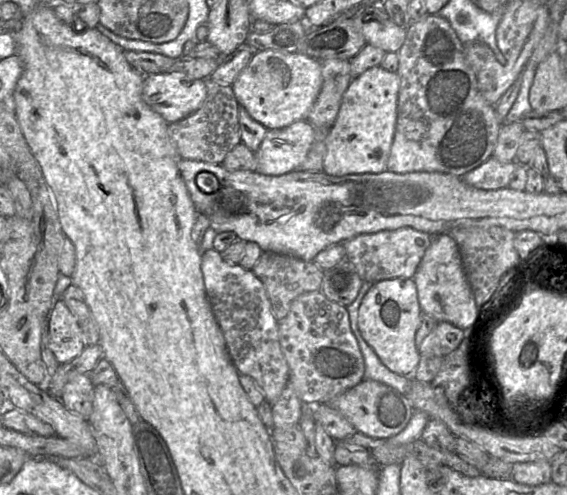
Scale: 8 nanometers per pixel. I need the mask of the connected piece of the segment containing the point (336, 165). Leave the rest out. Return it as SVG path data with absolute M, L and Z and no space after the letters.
M374 66L352 79L344 93L338 116L326 137L323 172L340 177L353 174L379 174L387 170L397 123L400 77Z

